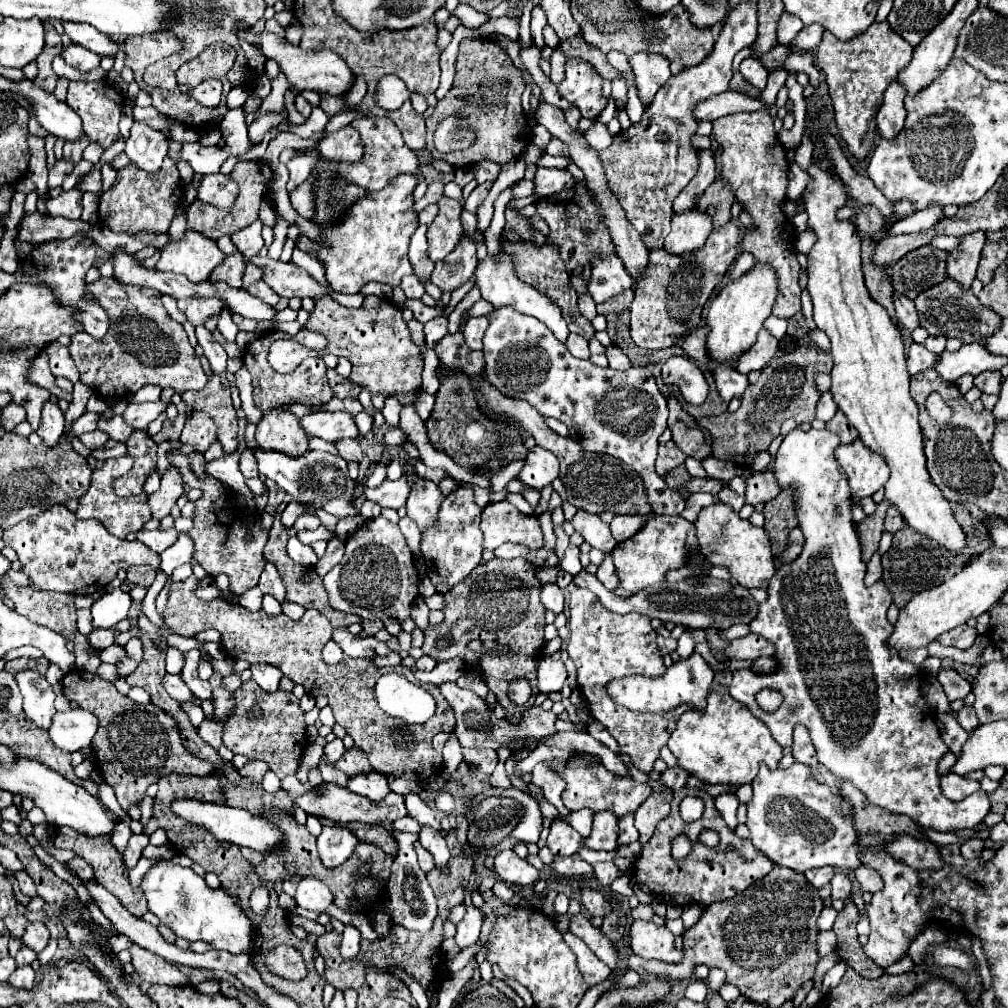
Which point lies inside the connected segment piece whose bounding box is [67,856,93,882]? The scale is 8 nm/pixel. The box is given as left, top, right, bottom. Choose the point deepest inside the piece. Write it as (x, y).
(82, 869)

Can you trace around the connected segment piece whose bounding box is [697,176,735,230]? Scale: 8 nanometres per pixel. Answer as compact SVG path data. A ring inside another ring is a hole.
M717 176L717 180L705 190L705 194L699 198L697 208L699 210L707 210L709 206L715 208L715 216L713 216L713 228L721 228L727 220L731 220L729 208L735 202L735 194L731 194L731 188L727 186L727 182L723 182L723 176Z

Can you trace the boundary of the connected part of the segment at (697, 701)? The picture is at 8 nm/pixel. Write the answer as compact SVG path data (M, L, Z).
M693 654L685 660L675 662L671 668L667 668L665 676L661 678L629 676L623 680L613 680L607 684L607 694L613 698L613 702L633 712L667 712L683 702L693 702L697 710L703 710L711 682L713 682L713 670L699 654Z

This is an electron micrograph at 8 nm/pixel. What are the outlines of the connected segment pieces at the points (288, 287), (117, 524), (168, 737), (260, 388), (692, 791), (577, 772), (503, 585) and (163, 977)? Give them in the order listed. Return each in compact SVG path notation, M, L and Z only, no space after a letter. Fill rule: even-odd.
M255 256L251 258L253 264L261 266L265 270L263 280L281 296L281 298L323 298L331 296L327 286L319 284L315 278L311 278L301 266L295 266L291 262L281 262L281 260L271 260L271 258L261 258Z
M125 454L125 456L121 456L121 458L109 458L109 460L103 462L101 468L93 470L91 486L89 486L87 494L79 498L79 508L77 508L75 516L77 516L77 518L83 518L83 520L85 520L85 518L95 518L95 520L99 520L99 522L109 530L111 536L121 538L121 540L123 540L129 532L141 530L143 524L151 520L151 510L149 510L149 506L147 506L147 494L139 494L139 496L133 496L133 498L119 498L119 496L113 492L113 488L111 488L113 478L117 478L117 476L121 476L123 472L131 470L131 466L133 466L131 456Z
M71 672L65 676L65 696L81 708L93 712L99 718L99 730L93 738L95 770L103 774L105 782L115 790L115 796L123 810L133 802L141 802L147 788L155 784L163 774L189 774L209 776L215 766L207 760L189 754L183 746L177 720L155 704L137 704L119 694L117 688L97 674Z
M271 332L271 334L265 334L265 336L259 336L253 344L249 344L243 352L243 362L247 366L247 370L251 372L253 376L253 400L255 400L255 406L259 410L271 410L271 408L279 408L279 406L285 406L285 404L295 404L295 402L301 402L309 408L313 406L321 406L325 402L331 400L333 392L331 392L331 386L327 382L327 368L325 368L325 362L323 358L315 356L315 358L307 358L303 360L303 364L291 372L291 374L277 374L269 362L267 362L267 352L269 352L269 346L271 342L275 342L277 338L285 338L281 332Z
M687 786L687 788L675 792L675 798L671 802L671 814L657 824L653 838L643 846L643 850L635 862L633 878L635 878L635 882L645 884L655 896L659 896L659 898L663 896L663 900L675 902L679 906L697 904L697 902L703 902L705 906L709 906L713 902L727 900L727 898L733 898L735 894L743 892L747 886L751 886L759 878L763 878L767 874L767 870L771 870L771 868L773 868L773 862L767 856L763 856L759 850L755 850L751 840L741 840L733 830L727 828L723 818L719 818L719 810L715 810L713 796L709 796L705 790ZM685 796L701 796L705 802L705 812L697 822L687 824L679 816L679 802ZM703 828L715 830L721 836L721 844L717 848L707 848L703 844L699 844L697 838ZM679 834L685 834L693 842L689 856L685 856L681 860L671 856L671 840Z
M575 756L575 758L567 760L565 766L559 766L557 762L551 762L551 766L555 766L557 772L567 782L567 788L565 788L561 798L563 798L563 804L571 812L581 810L581 808L591 808L595 812L609 810L609 812L613 812L615 816L621 818L623 814L635 812L647 800L647 796L653 792L649 784L637 784L637 782L625 778L625 776L613 774L613 772L605 770L603 764L587 764L585 758L581 758L581 756Z
M489 560L479 564L463 582L445 594L445 620L443 624L429 626L425 630L423 652L437 662L461 658L483 678L493 694L505 694L509 682L517 676L523 676L531 682L533 694L537 696L537 666L545 646L545 608L539 600L539 586L541 584L535 578L535 568L527 560ZM441 636L453 638L451 648L435 650L435 640ZM471 640L481 640L483 648L481 652L467 656L467 642ZM503 646L507 646L513 656L495 654Z
M131 946L133 966L137 976L149 984L167 984L167 986L187 986L187 974L181 972L177 966L165 962L157 954L143 950L141 946Z

